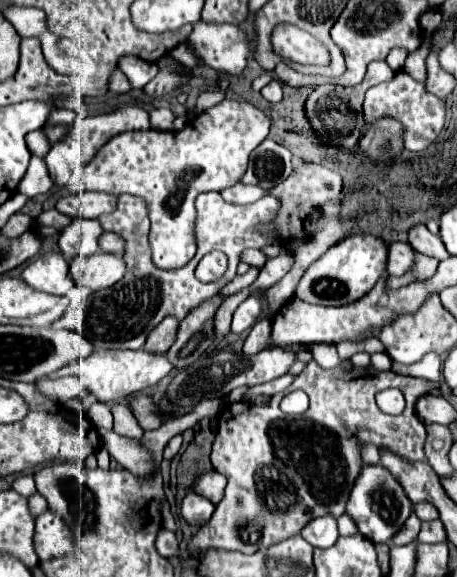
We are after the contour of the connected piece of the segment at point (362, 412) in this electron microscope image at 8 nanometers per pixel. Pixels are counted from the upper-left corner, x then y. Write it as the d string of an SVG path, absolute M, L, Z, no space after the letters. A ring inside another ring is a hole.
M307 362L305 368L309 368L309 374L303 372L297 376L297 380L309 376L311 406L305 414L283 414L279 410L283 392L275 394L269 406L237 402L221 412L211 464L217 472L227 476L225 498L217 504L211 520L197 532L187 556L195 550L205 552L211 546L251 554L251 524L261 534L257 544L257 548L261 548L299 534L315 514L339 518L345 512L349 492L363 466L359 454L361 442L389 448L411 462L425 460L423 444L427 432L425 424L415 416L415 404L421 396L439 388L439 382L401 376L391 370L375 370L371 364L365 368L345 368L343 362L339 362L337 368L327 372L319 368L319 364ZM385 388L403 388L407 400L403 414L389 416L377 408L375 394Z

